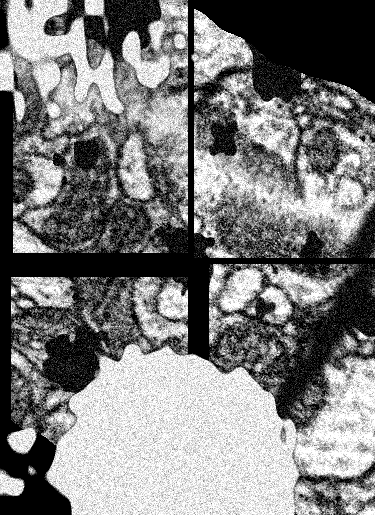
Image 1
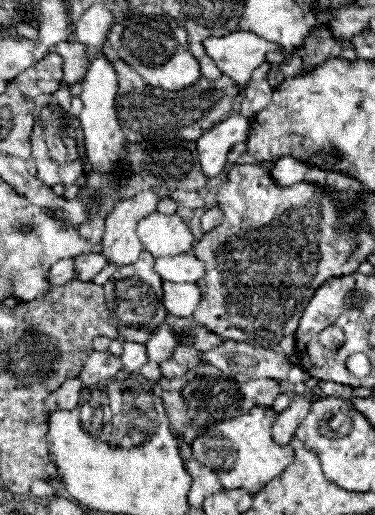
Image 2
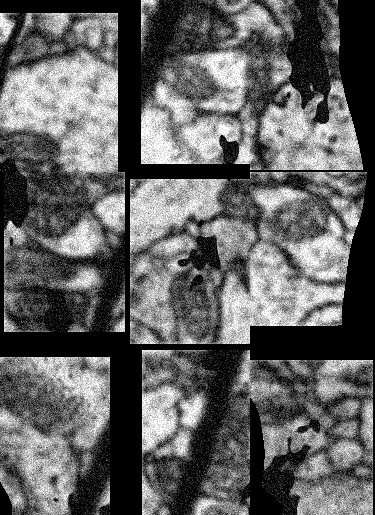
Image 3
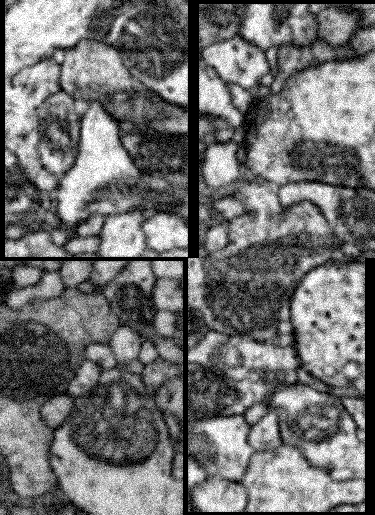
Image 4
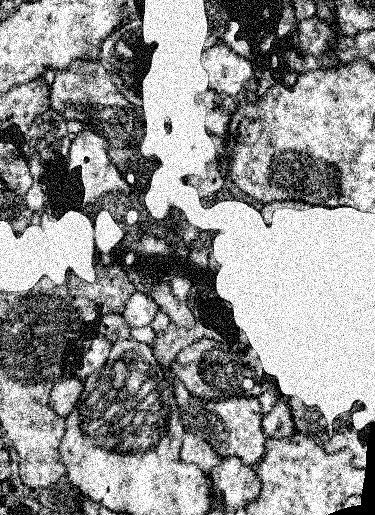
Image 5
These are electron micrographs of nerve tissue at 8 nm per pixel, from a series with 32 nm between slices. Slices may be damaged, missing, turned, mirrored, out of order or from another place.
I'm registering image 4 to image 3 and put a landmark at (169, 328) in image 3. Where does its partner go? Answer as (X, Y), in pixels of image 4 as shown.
(32, 152)

